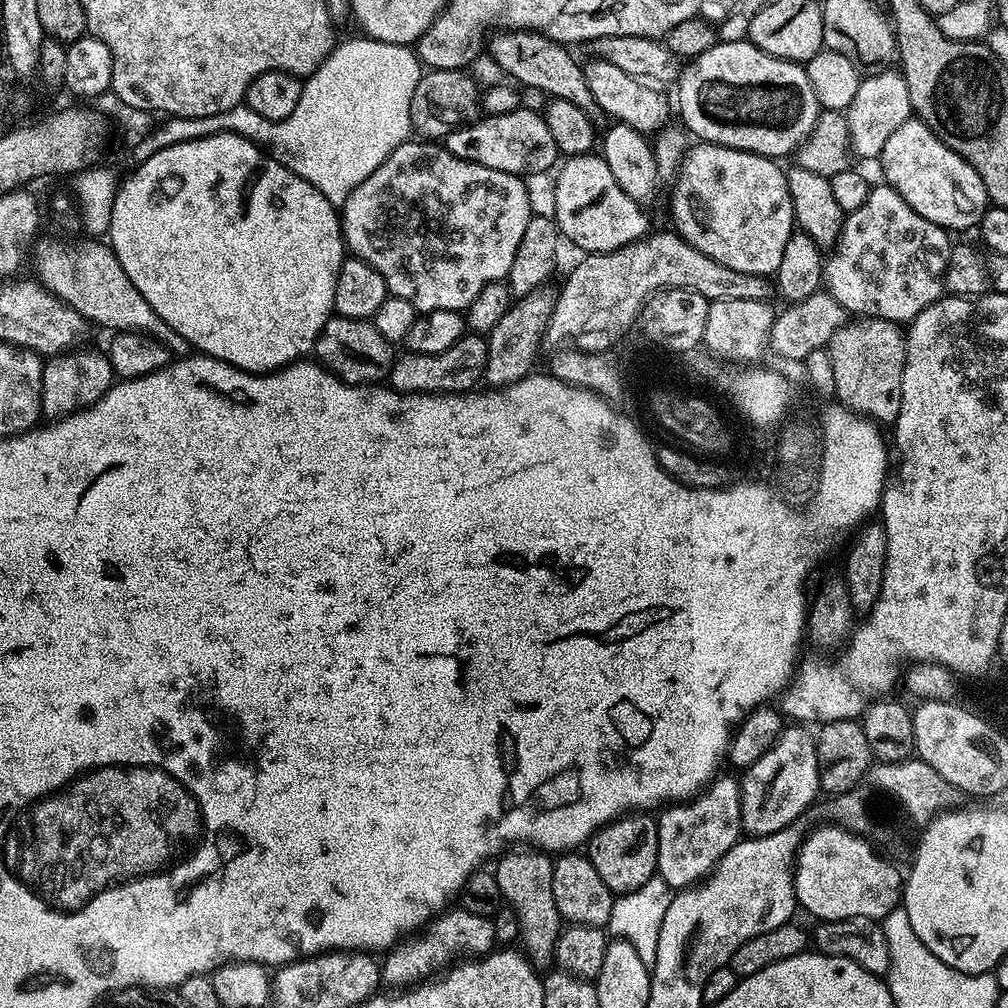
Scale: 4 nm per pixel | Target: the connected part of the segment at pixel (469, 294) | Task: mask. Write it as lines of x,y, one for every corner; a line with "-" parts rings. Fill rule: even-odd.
409,139
408,143
395,148
366,182
354,186
350,198
342,205
342,231
347,251
355,259
374,266
374,270
382,274
389,293
406,298
417,313
466,310
470,302
478,298
482,286
507,277
518,254
519,242
534,215
524,184
527,183
519,176
490,170
490,166
478,166
450,154
443,143

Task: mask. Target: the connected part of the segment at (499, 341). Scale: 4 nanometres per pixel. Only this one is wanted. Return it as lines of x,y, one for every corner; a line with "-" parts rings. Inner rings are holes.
537,290
528,296
517,299
506,310
506,314
502,314
498,326
494,326
494,330
487,333
488,361
482,377
485,385
491,386
493,389
505,388
506,385
518,382
523,376
527,376
533,371
532,363
535,362
536,354
544,344
544,334
553,308
553,293
550,294
546,291

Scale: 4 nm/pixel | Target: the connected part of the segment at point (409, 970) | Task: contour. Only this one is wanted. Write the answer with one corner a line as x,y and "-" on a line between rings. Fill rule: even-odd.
452,906
387,949
385,956
388,957
383,957
380,974
385,985
415,986
447,969
459,957
456,956
459,952
468,952
464,954
479,958
493,951
496,943
495,926
491,919
472,914
461,906

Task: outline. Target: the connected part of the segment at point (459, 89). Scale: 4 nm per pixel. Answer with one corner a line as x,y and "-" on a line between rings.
434,68
425,71
418,86
414,86
414,98
410,98
410,118
413,129
424,138
443,138
454,130
475,124
482,116
482,88
468,77
467,71
455,68

